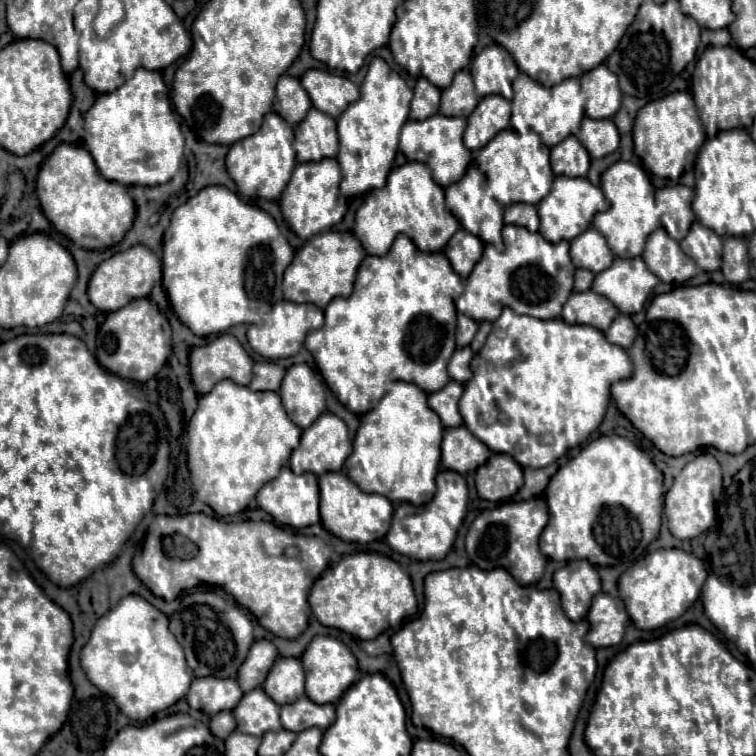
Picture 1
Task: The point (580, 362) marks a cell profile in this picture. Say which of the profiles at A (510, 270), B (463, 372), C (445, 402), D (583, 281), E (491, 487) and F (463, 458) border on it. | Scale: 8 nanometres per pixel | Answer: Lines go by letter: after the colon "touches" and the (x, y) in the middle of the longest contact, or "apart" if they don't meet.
A: touches (524, 314)
B: touches (470, 369)
C: touches (458, 405)
D: apart
E: touches (510, 456)
F: touches (476, 437)

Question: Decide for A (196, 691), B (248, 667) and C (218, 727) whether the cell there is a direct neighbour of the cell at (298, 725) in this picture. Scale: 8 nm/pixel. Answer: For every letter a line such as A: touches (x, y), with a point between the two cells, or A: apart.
A: apart
B: apart
C: apart

